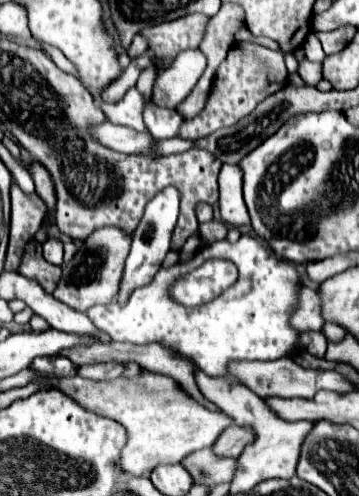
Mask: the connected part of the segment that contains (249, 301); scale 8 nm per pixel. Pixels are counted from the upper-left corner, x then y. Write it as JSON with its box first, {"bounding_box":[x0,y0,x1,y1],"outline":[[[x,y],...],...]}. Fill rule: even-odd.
{"bounding_box":[86,232,302,384],"outline":[[[248,232],[242,234],[238,242],[226,238],[212,242],[202,246],[188,262],[162,268],[148,286],[136,288],[124,306],[114,300],[106,306],[92,306],[86,314],[98,330],[106,332],[116,342],[168,342],[168,346],[176,346],[180,354],[192,358],[204,374],[212,378],[230,378],[240,384],[228,370],[230,362],[278,360],[288,358],[298,350],[300,332],[290,324],[290,318],[300,304],[300,286],[302,278],[294,264],[278,258],[264,240]],[[208,258],[232,260],[240,272],[238,282],[220,294],[220,298],[198,308],[184,308],[178,302],[172,302],[168,296],[170,282],[202,266]]]}

